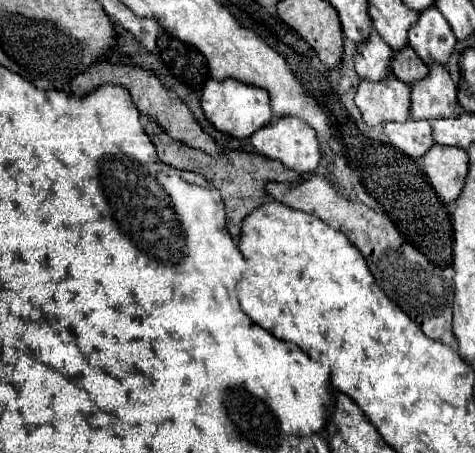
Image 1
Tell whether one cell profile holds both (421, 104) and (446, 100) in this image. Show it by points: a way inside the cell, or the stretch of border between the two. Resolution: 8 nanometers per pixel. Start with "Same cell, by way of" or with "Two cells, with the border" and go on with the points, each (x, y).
Same cell, by way of (432, 112)

